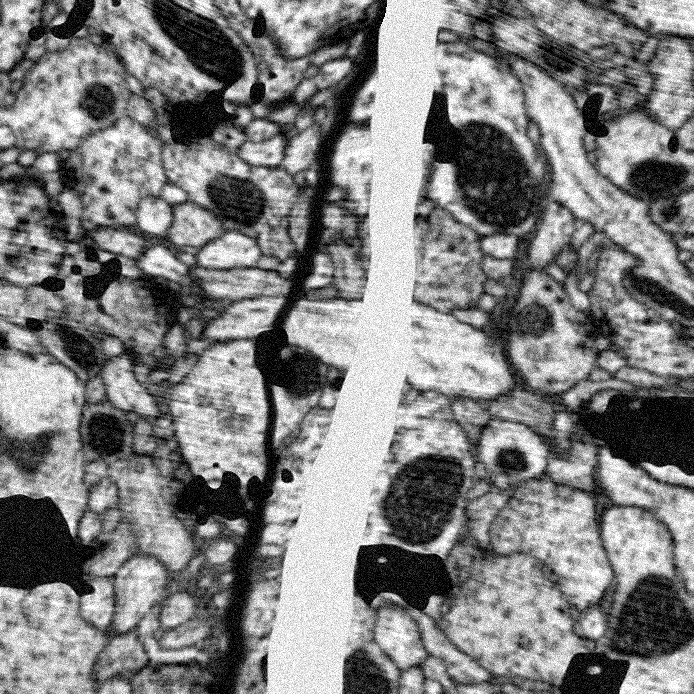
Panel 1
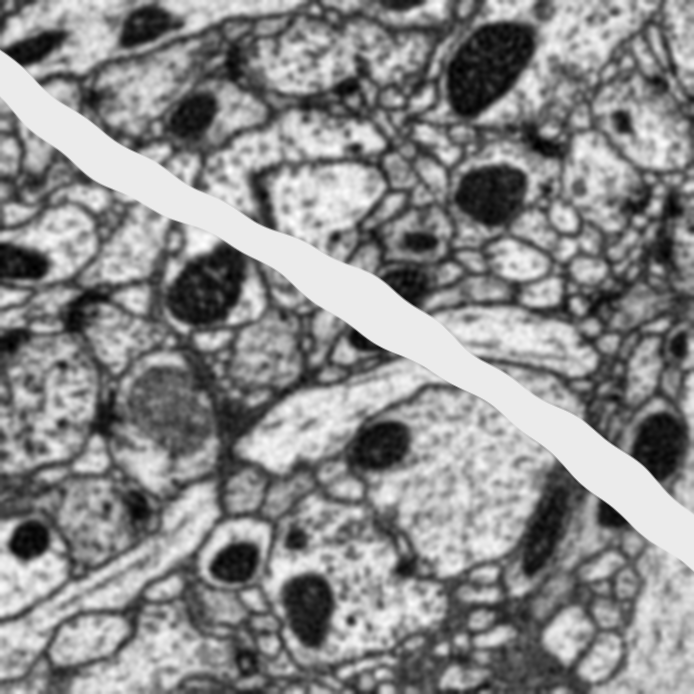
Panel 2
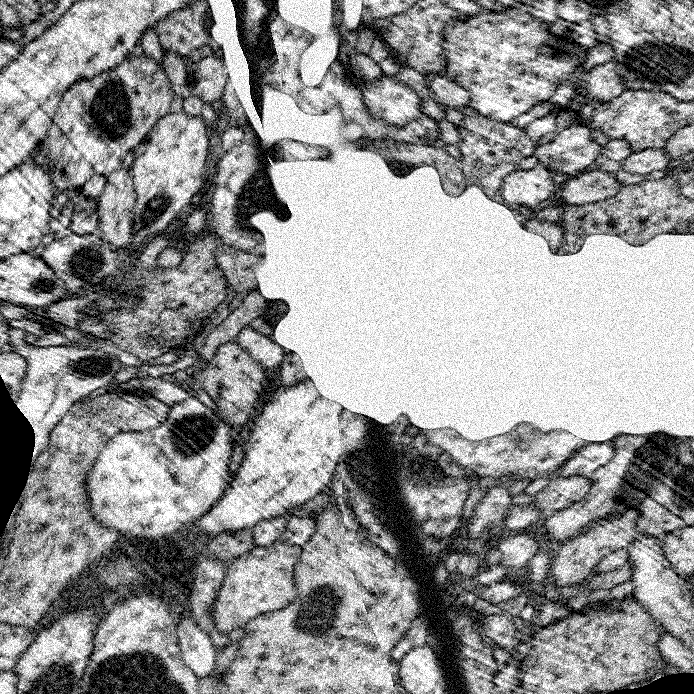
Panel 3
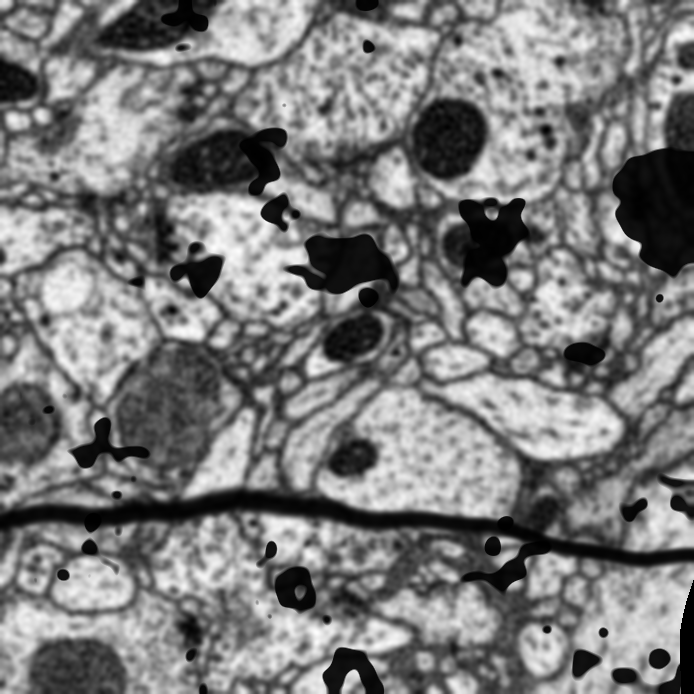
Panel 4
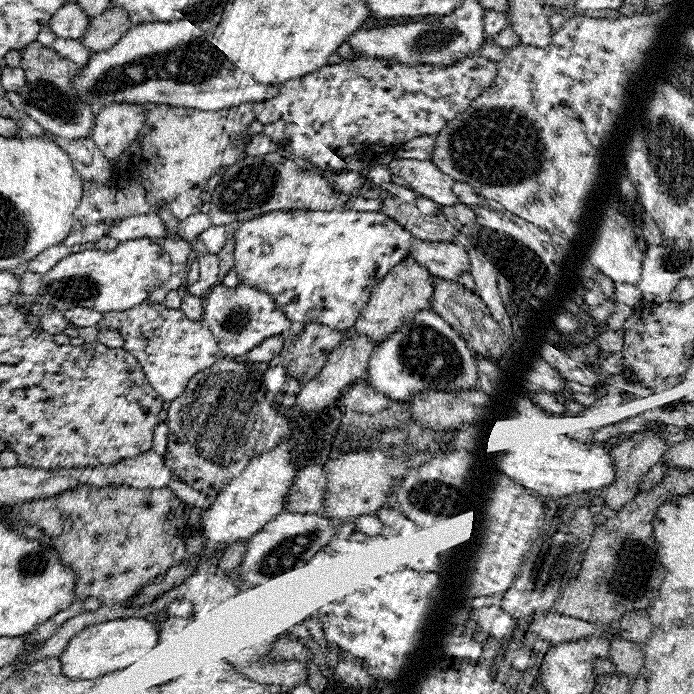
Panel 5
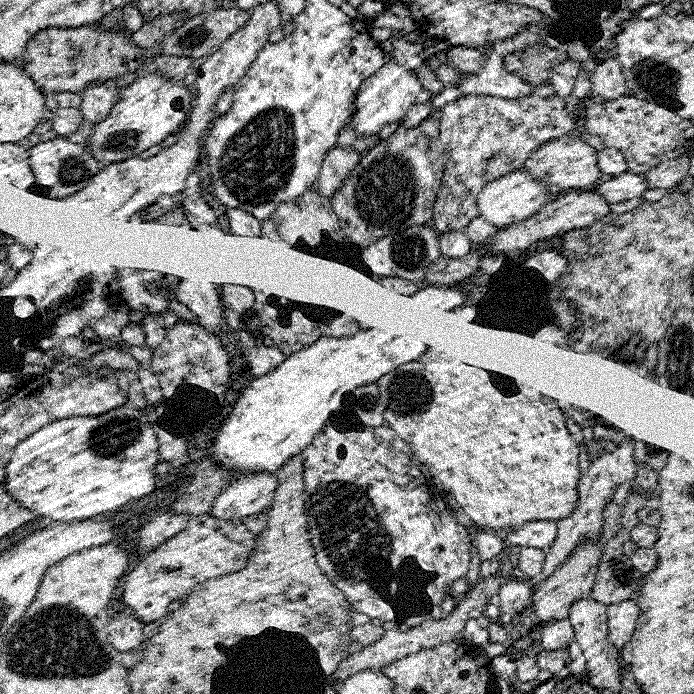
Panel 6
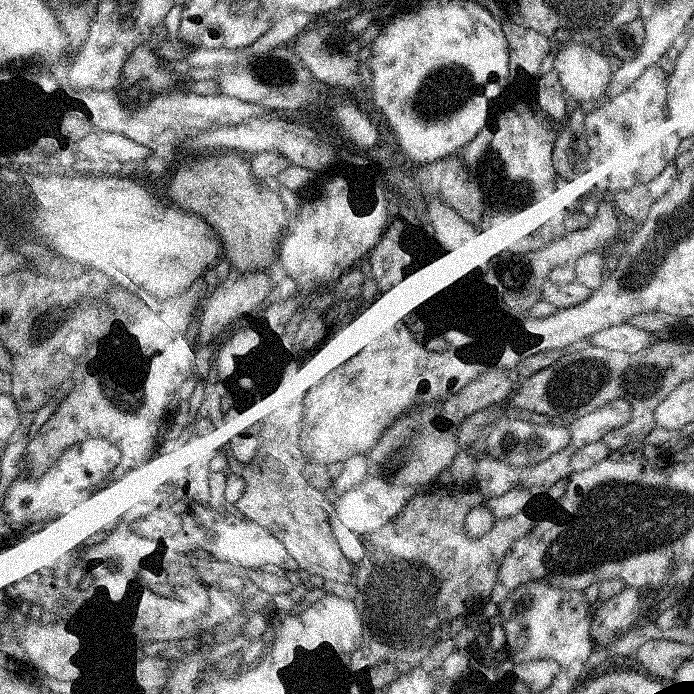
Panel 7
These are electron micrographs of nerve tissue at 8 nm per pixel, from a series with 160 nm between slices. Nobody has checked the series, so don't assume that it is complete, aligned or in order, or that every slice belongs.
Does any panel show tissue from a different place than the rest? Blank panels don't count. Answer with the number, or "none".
7

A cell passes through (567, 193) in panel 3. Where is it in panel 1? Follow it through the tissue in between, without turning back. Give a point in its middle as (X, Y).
(237, 284)

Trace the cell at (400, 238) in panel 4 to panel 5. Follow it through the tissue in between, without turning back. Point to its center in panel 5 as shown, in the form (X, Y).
(440, 259)

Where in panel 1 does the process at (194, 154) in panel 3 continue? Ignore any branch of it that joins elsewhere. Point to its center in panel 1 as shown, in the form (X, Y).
(641, 158)

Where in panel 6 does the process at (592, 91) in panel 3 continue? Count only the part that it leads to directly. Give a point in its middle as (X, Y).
(608, 82)

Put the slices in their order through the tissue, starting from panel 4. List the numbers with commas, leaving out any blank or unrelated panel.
4, 5, 2, 1, 6, 3

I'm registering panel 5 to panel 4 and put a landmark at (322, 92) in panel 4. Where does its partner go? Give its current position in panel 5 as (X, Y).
(340, 110)

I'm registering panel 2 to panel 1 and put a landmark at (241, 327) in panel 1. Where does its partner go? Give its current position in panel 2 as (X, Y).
(500, 340)

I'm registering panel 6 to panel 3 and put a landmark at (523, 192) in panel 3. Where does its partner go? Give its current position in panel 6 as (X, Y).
(499, 203)

